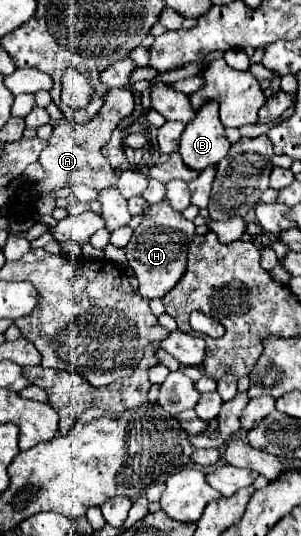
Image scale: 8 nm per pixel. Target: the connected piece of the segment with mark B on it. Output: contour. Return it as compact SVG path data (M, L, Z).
M205 103L195 119L185 127L181 135L179 153L183 163L193 171L203 171L217 165L229 151L229 141L225 139L225 129L219 121L217 103Z

